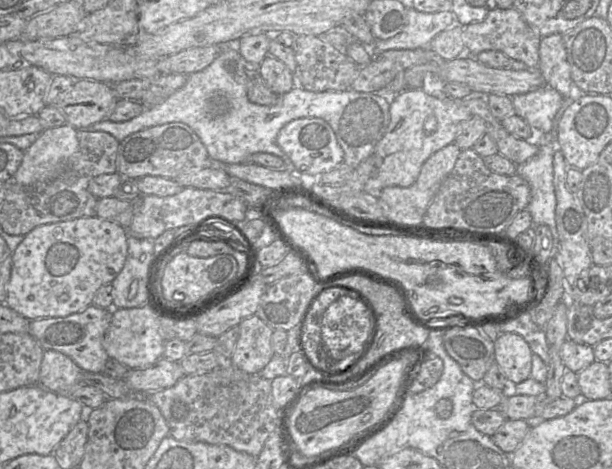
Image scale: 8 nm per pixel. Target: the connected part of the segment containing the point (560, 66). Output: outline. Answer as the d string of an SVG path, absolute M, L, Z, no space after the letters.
M552 34L541 38L538 69L545 80L545 85L555 89L564 98L561 108L553 119L551 129L552 142L557 146L557 127L564 111L577 98L588 94L575 90L571 68L566 58L563 34Z

